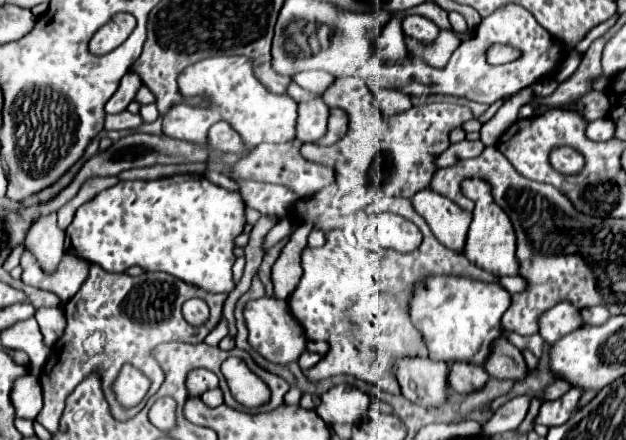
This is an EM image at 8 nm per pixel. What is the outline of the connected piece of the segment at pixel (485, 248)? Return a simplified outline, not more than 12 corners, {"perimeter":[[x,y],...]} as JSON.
{"perimeter":[[482,178],[460,188],[476,204],[462,254],[516,276],[516,232]]}

